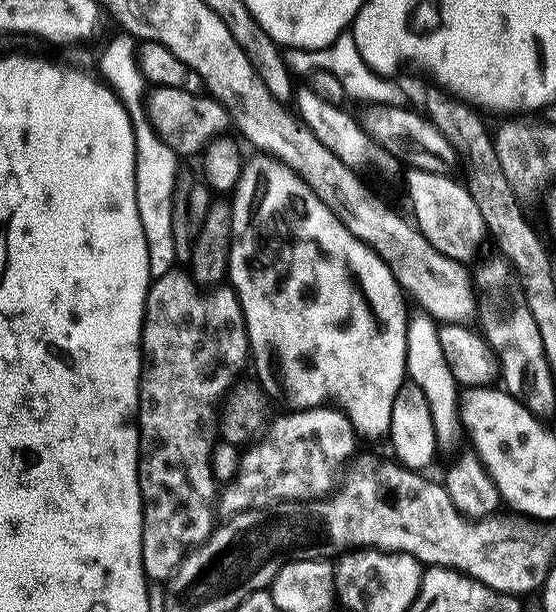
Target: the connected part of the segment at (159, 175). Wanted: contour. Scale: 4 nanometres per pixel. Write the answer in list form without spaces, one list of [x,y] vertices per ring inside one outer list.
[[[119,32],[105,47],[100,57],[101,78],[116,93],[131,119],[135,135],[135,203],[138,205],[139,219],[148,241],[151,259],[150,275],[158,278],[171,272],[175,266],[174,241],[170,228],[171,196],[178,180],[176,174],[177,154],[157,134],[148,120],[146,106],[146,82],[137,67],[135,52],[138,48],[136,39],[128,33]]]

